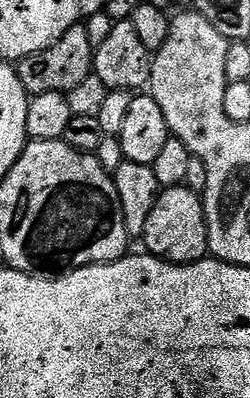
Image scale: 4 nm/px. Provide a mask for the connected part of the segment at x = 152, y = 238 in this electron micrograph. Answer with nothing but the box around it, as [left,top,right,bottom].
[142,187,209,265]

